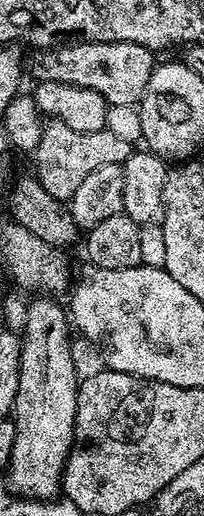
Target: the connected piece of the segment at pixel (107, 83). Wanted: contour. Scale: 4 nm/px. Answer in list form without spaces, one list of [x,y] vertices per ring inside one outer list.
[[[131,42],[63,44],[59,48],[38,51],[36,56],[37,61],[34,64],[32,61],[31,68],[37,71],[38,81],[54,80],[95,90],[109,105],[140,105],[155,67],[153,51]]]

